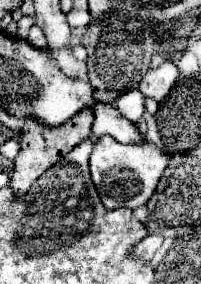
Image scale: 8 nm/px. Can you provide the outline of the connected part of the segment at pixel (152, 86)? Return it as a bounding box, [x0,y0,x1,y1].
[138,60,178,102]

